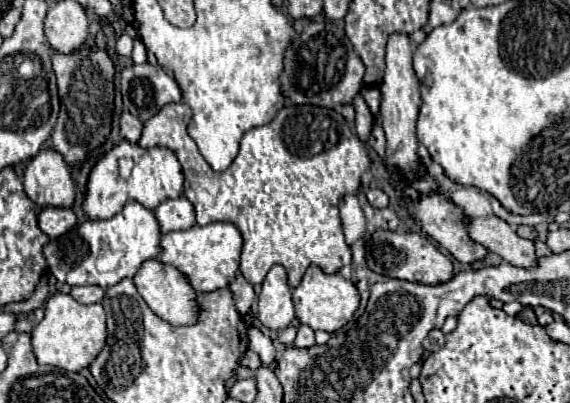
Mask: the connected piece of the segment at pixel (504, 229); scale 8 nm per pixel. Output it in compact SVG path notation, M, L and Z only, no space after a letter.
M496 216L472 218L470 236L488 250L502 256L502 260L508 264L520 268L536 268L538 264L534 242L520 238L504 220Z

